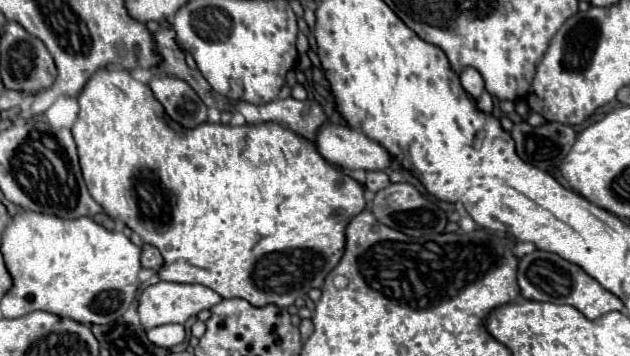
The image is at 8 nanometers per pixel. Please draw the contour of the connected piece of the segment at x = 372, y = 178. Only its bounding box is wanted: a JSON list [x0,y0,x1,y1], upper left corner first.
[364,170,390,192]

